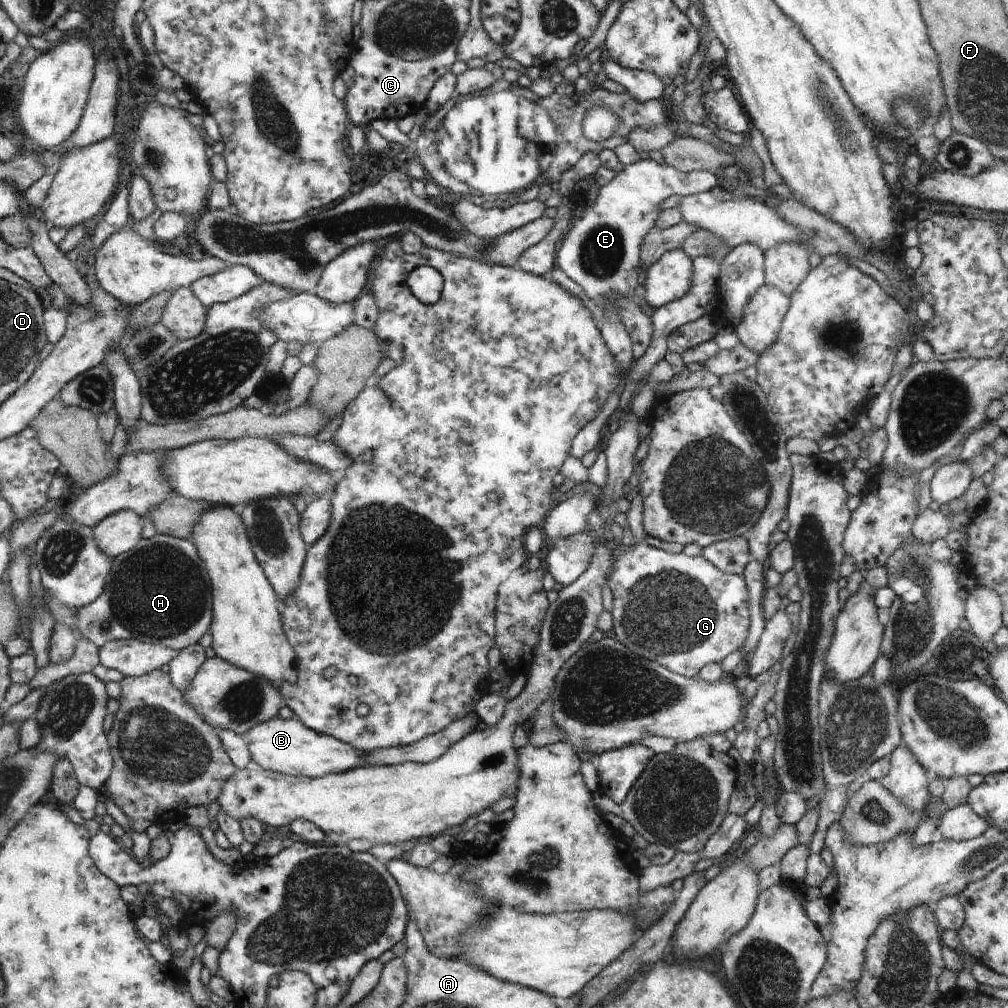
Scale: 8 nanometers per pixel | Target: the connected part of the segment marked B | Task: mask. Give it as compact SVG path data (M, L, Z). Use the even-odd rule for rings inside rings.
M281 716L251 728L245 734L245 740L255 767L311 779L362 767L369 754L308 728L300 719L283 719Z

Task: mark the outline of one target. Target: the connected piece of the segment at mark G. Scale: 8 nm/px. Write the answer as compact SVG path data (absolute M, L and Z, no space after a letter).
M640 486L638 495L634 496L631 502L632 506L625 515L627 516L628 524L630 525L633 535L636 536L636 544L632 550L624 550L624 553L614 560L608 579L608 586L610 586L610 590L612 590L614 599L614 607L612 608L613 630L611 635L639 657L657 662L676 674L690 678L698 677L698 672L700 672L703 666L710 663L721 663L728 654L732 654L735 650L740 651L742 646L746 644L746 638L748 638L748 632L750 632L750 602L748 601L748 587L746 587L746 581L743 575L721 571L710 561L707 561L702 555L689 557L684 553L670 553L648 545L644 540L646 534L642 524L643 498L641 497Z

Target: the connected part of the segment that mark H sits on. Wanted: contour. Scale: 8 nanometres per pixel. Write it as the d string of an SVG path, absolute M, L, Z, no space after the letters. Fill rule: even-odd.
M156 533L149 539L140 539L132 550L113 558L102 594L79 610L74 631L78 638L86 637L93 642L98 650L106 642L133 638L181 651L198 643L209 630L213 615L212 589L209 574L194 543L188 539Z

